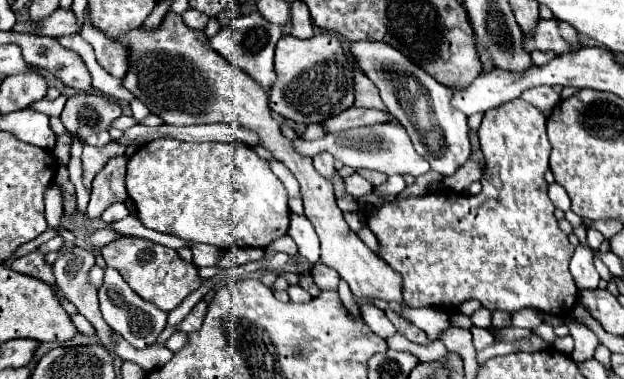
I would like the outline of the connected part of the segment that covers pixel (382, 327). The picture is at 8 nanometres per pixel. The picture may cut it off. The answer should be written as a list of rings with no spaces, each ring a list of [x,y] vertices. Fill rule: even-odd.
[[[369,302],[361,304],[361,318],[371,328],[371,332],[375,332],[381,338],[389,338],[395,334],[395,326],[389,322],[385,312]]]

